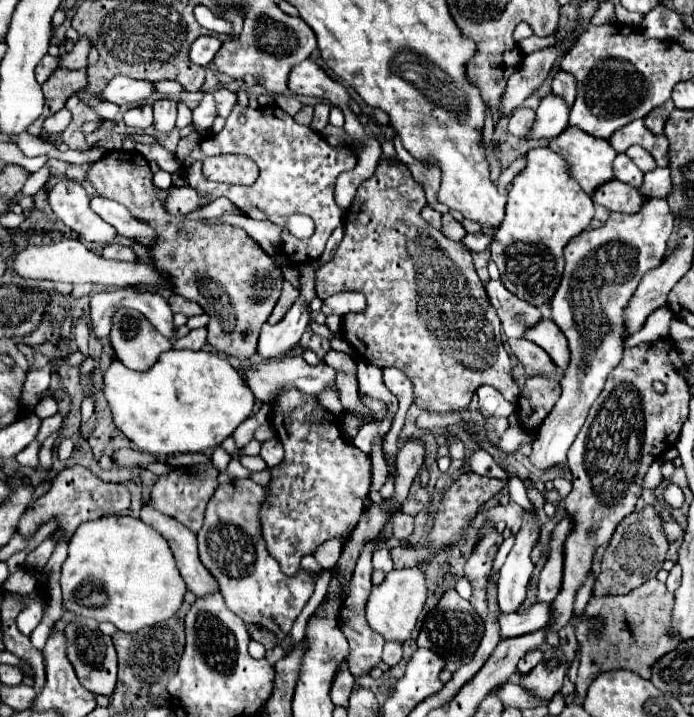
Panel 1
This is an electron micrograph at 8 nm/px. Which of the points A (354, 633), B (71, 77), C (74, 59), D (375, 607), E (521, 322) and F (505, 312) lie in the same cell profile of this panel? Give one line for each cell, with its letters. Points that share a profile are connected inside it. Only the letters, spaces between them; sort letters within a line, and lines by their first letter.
A
B
C
D
E F

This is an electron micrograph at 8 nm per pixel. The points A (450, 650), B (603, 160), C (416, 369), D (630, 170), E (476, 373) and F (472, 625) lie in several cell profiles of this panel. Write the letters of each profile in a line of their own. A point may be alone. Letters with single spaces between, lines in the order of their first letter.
A F
B
C E
D

